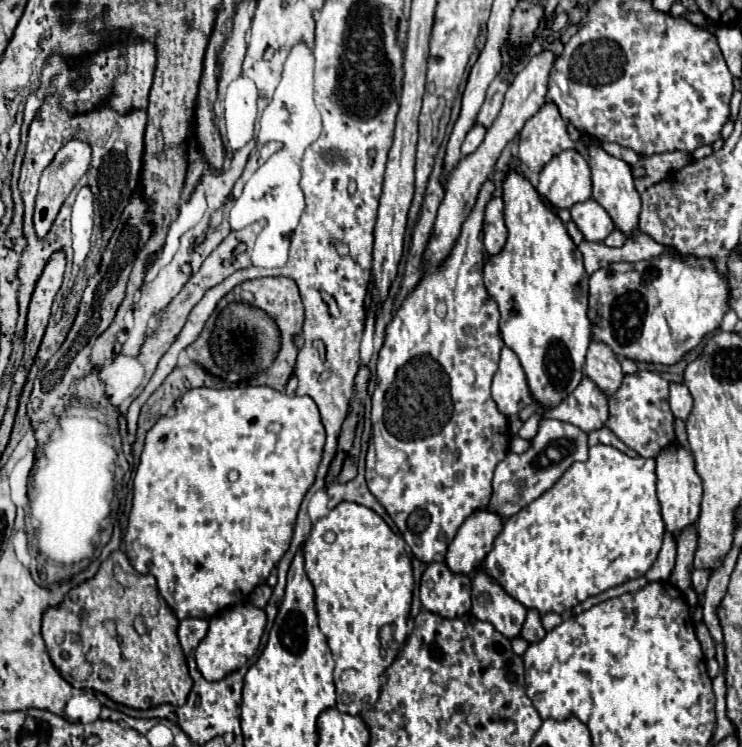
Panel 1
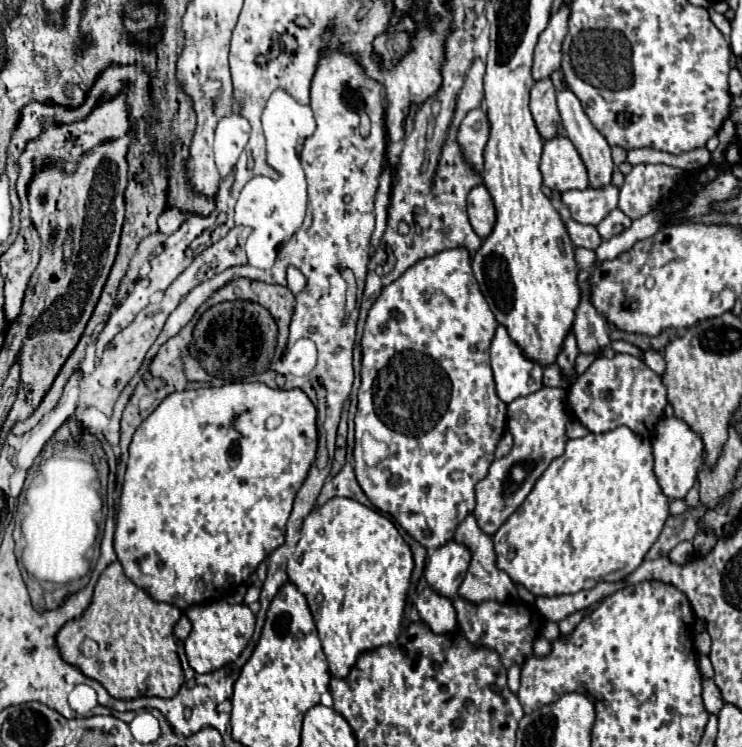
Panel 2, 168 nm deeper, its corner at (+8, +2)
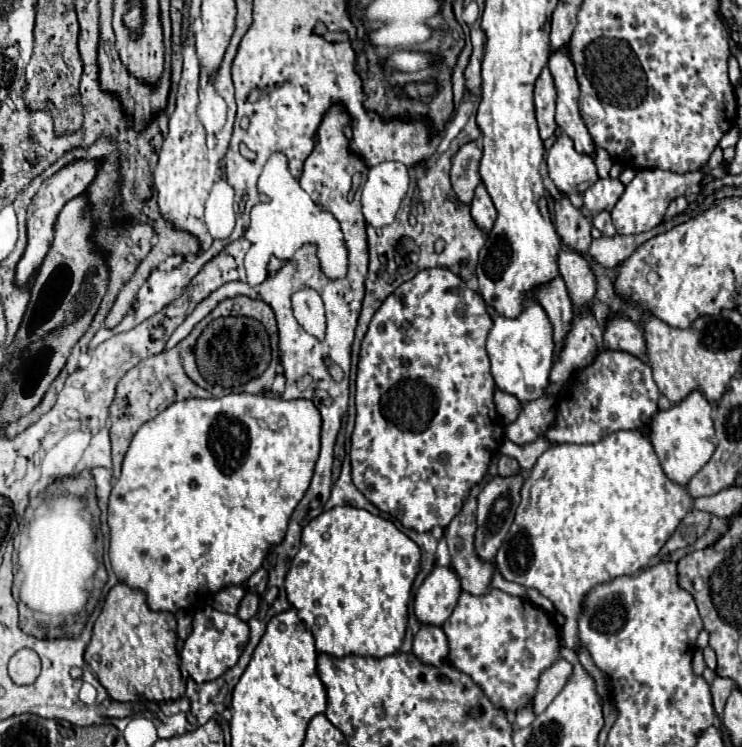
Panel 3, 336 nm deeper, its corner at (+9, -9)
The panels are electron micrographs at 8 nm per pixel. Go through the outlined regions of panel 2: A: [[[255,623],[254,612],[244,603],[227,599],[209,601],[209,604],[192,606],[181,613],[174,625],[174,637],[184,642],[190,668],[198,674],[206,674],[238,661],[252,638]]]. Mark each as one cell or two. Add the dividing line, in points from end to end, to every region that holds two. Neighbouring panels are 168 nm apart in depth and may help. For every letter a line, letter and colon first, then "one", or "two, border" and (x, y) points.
A: two, border (185, 613), (191, 624), (191, 630), (184, 641)

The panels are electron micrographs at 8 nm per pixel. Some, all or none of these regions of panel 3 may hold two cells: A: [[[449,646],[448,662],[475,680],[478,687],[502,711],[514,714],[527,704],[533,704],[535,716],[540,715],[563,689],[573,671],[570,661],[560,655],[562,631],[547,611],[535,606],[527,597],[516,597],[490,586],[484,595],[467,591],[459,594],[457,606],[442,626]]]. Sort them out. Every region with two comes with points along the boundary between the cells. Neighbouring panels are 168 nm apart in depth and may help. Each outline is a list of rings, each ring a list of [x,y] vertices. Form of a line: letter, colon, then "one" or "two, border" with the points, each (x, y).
A: two, border (561, 658), (549, 666), (538, 678), (532, 703)

